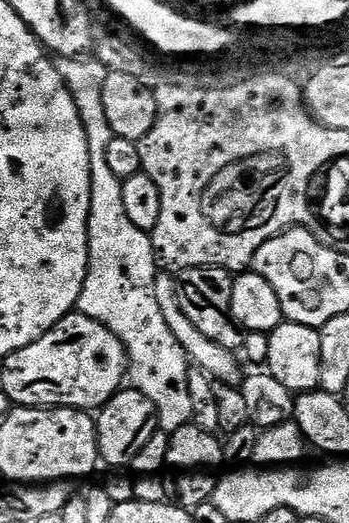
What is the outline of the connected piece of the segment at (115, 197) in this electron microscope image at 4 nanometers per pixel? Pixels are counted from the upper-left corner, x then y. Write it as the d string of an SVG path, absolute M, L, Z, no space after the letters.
M87 55L58 58L55 66L61 79L65 79L65 87L69 87L69 95L73 95L73 103L77 103L77 111L81 115L81 123L85 127L85 135L89 143L91 160L91 202L87 228L89 267L77 309L78 312L89 315L89 319L97 319L97 323L109 327L109 331L113 331L113 335L121 339L127 352L127 377L130 388L141 391L145 399L151 400L155 408L158 428L170 435L176 433L181 427L192 424L193 398L189 395L187 384L189 371L193 366L181 343L177 343L177 335L169 331L169 323L165 323L165 315L161 315L161 306L157 303L155 294L157 262L151 235L141 231L141 227L133 227L129 214L125 212L125 202L121 196L123 182L117 179L117 175L113 175L112 169L105 163L105 151L109 148L109 139L113 134L109 127L109 119L105 116L105 103L101 103L101 91L105 91L105 79L109 71L99 60Z

